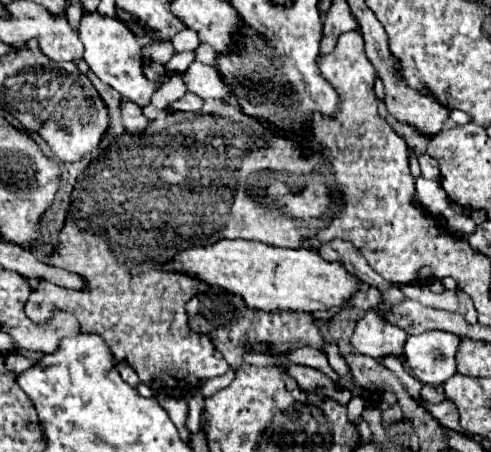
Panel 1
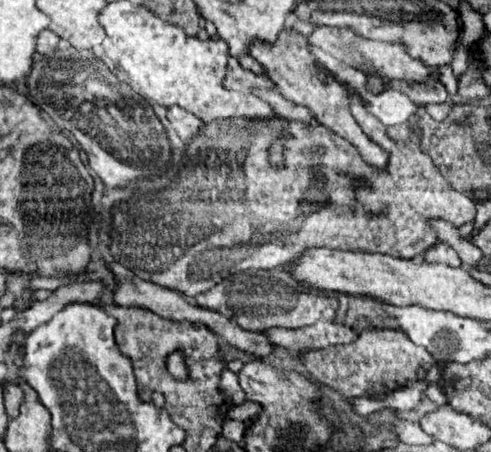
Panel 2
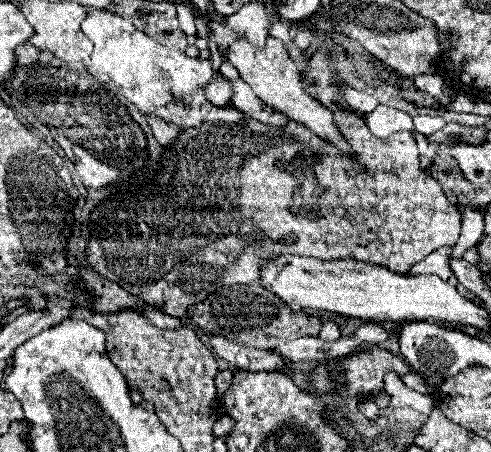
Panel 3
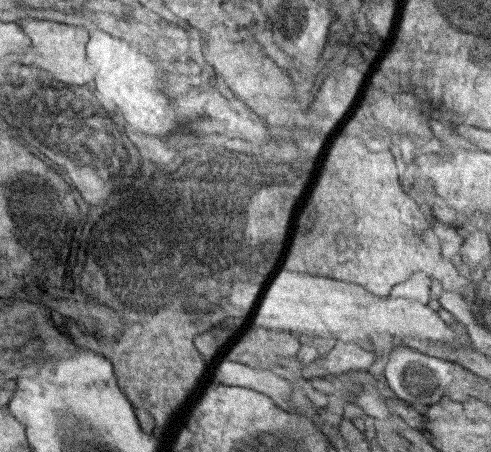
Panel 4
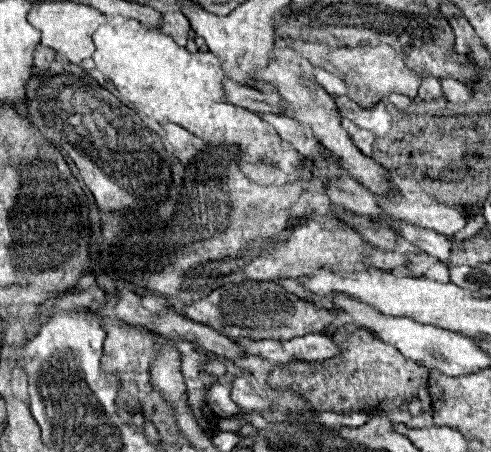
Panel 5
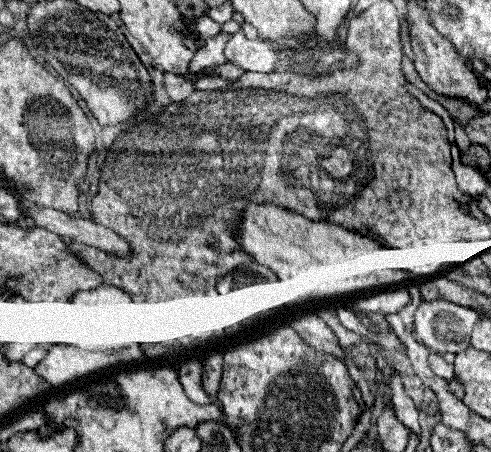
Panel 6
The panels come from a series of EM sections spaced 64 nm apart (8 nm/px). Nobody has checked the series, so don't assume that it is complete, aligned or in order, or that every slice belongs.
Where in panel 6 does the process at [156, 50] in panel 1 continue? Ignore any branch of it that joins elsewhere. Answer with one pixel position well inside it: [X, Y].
[206, 29]

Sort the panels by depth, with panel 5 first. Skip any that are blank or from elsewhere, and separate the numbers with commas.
5, 2, 3, 4, 6, 1

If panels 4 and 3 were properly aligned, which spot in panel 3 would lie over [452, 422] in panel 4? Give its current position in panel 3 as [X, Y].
[469, 395]

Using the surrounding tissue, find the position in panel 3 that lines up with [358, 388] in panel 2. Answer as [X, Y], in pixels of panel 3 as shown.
[347, 401]

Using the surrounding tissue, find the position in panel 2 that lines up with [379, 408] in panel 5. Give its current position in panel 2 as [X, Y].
[390, 395]

